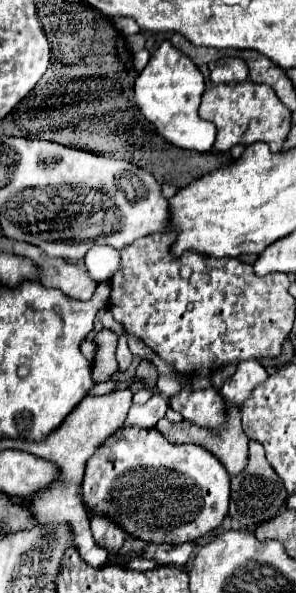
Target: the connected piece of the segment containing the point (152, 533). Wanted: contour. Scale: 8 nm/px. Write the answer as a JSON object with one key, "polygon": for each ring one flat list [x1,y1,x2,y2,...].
{"polygon":[[119,428,87,462,83,478,83,500,91,516,107,514,135,538,141,538,149,544,183,544,193,542,221,526,229,510,229,474,225,466,201,446,169,444,153,428]]}

